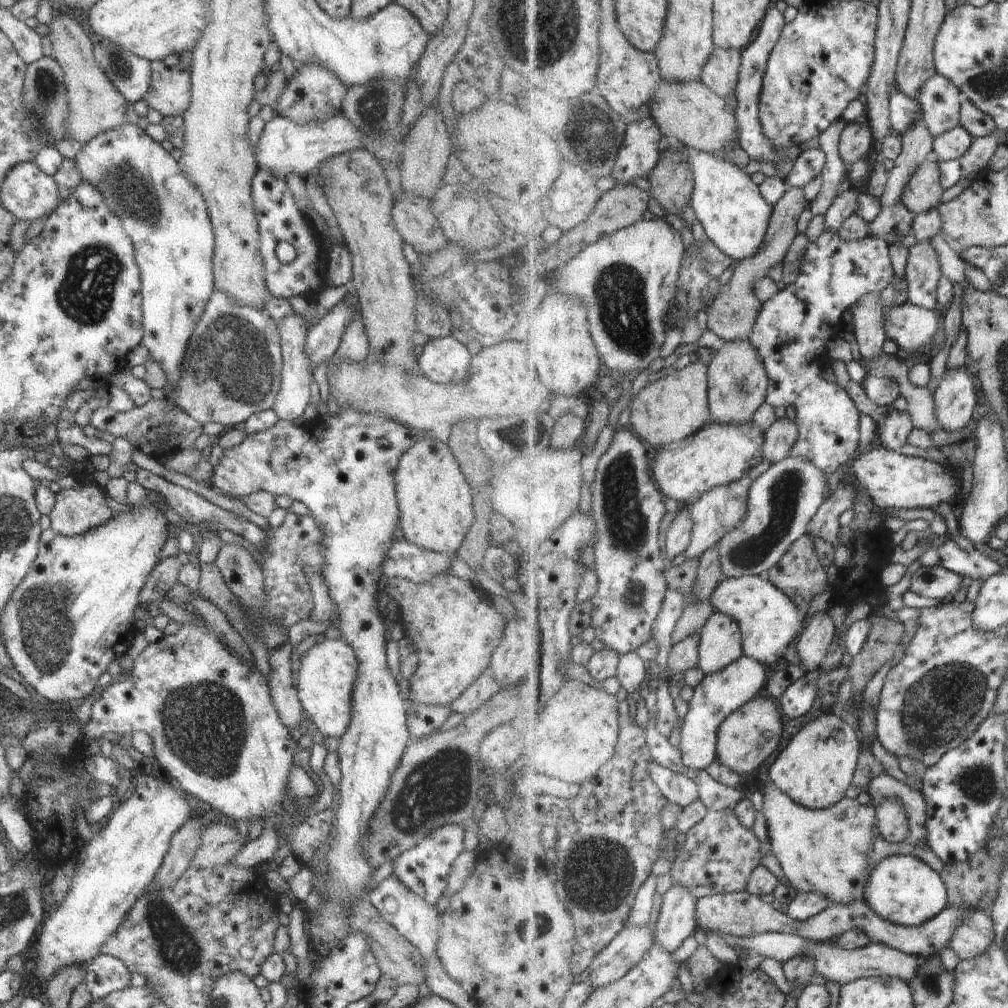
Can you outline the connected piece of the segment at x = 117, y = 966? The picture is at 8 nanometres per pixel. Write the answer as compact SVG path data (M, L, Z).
M98 955L90 964L86 964L82 980L90 995L97 1000L128 988L131 973L120 960L110 955Z

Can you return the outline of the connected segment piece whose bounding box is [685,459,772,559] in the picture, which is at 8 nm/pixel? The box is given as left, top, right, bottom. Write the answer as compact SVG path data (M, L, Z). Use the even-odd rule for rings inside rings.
M764 460L760 467L749 471L744 479L736 483L724 485L723 487L714 488L709 491L697 503L694 503L690 510L692 520L695 521L695 531L691 548L685 553L688 559L702 558L710 548L719 546L722 538L727 536L734 528L740 528L747 520L748 497L751 495L751 489L760 476L764 475L771 468L770 460Z

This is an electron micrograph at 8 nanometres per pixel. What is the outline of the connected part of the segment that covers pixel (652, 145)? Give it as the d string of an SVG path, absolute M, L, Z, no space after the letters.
M653 117L629 124L627 140L611 175L617 185L630 186L636 178L650 179L652 170L662 160L663 139L662 130Z

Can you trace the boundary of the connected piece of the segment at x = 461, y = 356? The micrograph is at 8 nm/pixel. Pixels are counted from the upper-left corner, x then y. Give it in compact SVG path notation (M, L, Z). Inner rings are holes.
M454 337L430 339L417 357L420 373L432 383L460 383L470 373L471 355L467 346Z

